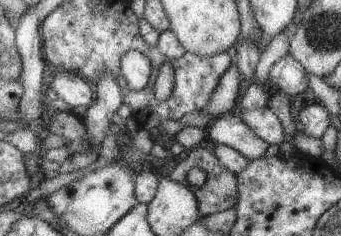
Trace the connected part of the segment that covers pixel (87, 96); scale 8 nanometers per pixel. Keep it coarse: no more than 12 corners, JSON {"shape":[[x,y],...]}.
{"shape":[[56,70],[49,88],[74,106],[93,102],[91,83]]}

